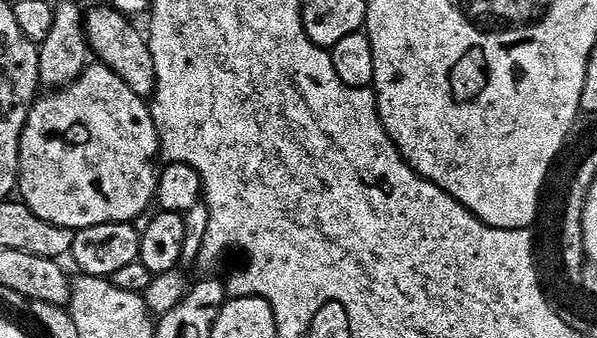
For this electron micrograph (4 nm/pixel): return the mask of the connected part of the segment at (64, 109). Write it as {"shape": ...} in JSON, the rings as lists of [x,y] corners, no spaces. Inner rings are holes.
{"shape":[[[99,61],[89,62],[88,66],[84,68],[84,72],[81,73],[73,83],[69,83],[68,86],[62,87],[56,90],[53,90],[51,93],[48,93],[48,96],[37,98],[36,102],[32,105],[32,111],[28,114],[28,120],[26,121],[26,125],[24,126],[24,132],[22,133],[22,137],[20,138],[20,178],[18,180],[18,195],[19,198],[27,205],[30,210],[34,213],[38,213],[38,217],[42,217],[42,221],[50,221],[54,225],[62,225],[66,229],[70,229],[73,233],[81,231],[82,229],[90,229],[90,225],[106,225],[107,223],[130,223],[136,220],[139,220],[139,215],[143,213],[144,210],[147,209],[148,206],[153,206],[154,200],[156,198],[156,180],[158,178],[158,166],[156,167],[156,155],[161,154],[160,149],[160,138],[158,137],[158,133],[156,132],[156,126],[154,125],[154,121],[152,120],[152,108],[146,102],[145,99],[134,93],[133,89],[130,89],[130,85],[126,83],[118,75],[118,73],[114,73],[111,68],[109,68],[106,64],[101,63]]]}

